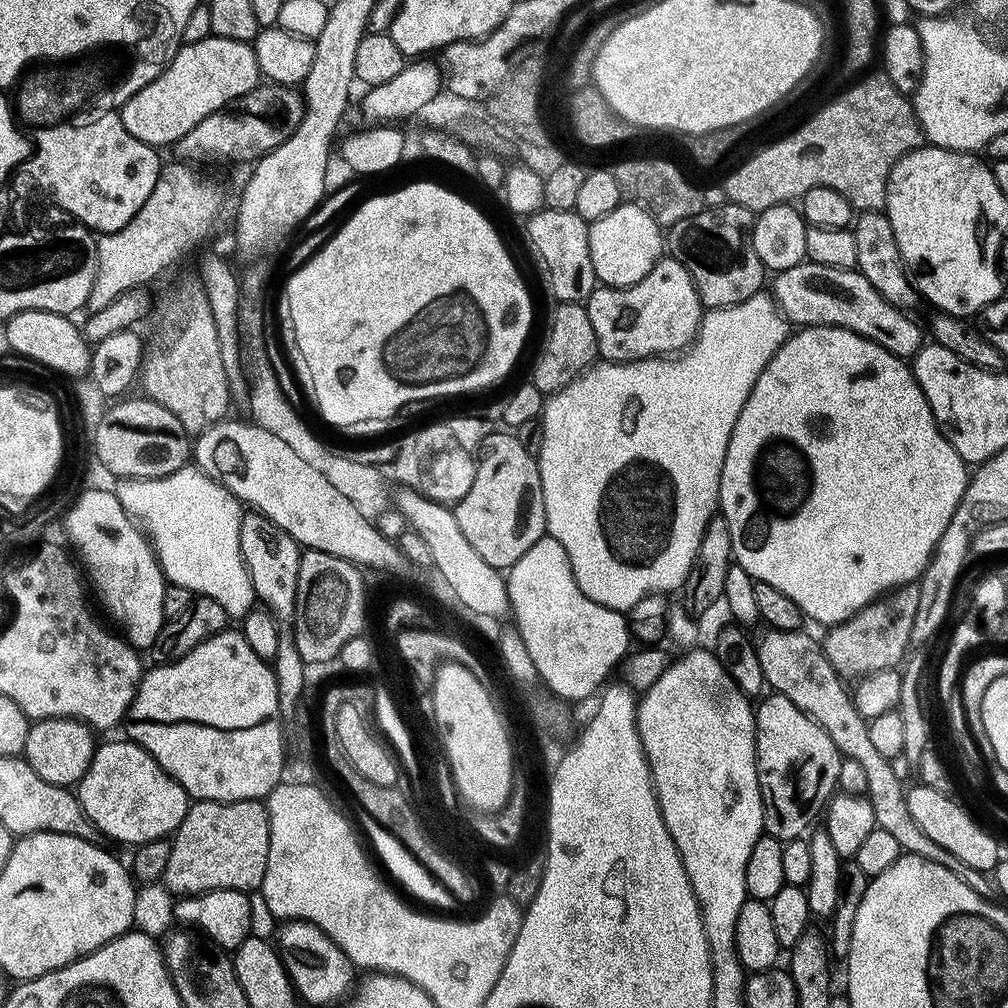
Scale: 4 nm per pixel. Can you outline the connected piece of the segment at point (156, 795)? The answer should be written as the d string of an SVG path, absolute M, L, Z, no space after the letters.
M127 738L112 740L109 744L101 743L92 756L90 766L84 777L80 779L75 789L76 799L89 825L96 828L104 836L117 840L120 844L152 844L155 840L171 837L178 825L184 821L190 807L190 797L187 790L175 778L166 774L157 760L145 750L141 744L133 744Z

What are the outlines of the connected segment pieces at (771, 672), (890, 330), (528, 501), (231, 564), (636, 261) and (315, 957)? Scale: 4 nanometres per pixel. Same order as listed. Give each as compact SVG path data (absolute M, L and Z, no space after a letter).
M768 630L765 633L756 644L758 662L762 662L765 685L773 693L790 698L790 702L794 702L798 710L802 710L814 722L818 722L818 726L822 726L822 730L830 734L835 748L845 759L861 763L867 780L866 799L870 801L874 810L877 827L889 831L897 839L903 851L942 865L980 897L993 899L996 888L985 873L967 865L950 850L927 838L925 832L917 826L916 820L912 819L903 781L895 777L891 761L885 759L871 743L867 719L855 708L853 697L848 690L846 692L843 679L834 670L830 658L824 652L823 643L819 639L815 640L807 630L799 632Z
M805 260L798 266L792 266L789 270L777 273L773 280L772 297L776 301L777 308L781 311L781 315L793 325L850 329L851 332L874 341L903 360L911 359L924 344L922 332L919 326L909 317L911 315L901 308L896 308L892 303L886 302L878 294L878 290L870 285L869 279L859 272L859 269L822 266L821 263Z
M511 431L502 432L504 433L489 433L484 439L482 445L484 455L476 465L474 486L455 505L454 511L462 534L466 534L466 542L470 542L470 546L474 546L474 550L478 550L478 554L482 554L486 562L490 562L490 566L498 570L507 570L514 562L518 562L518 558L522 558L522 554L526 554L526 550L530 550L530 546L534 546L534 542L545 536L546 525L537 457L528 453Z
M185 466L174 474L157 480L133 480L124 478L115 485L114 491L118 502L128 511L129 516L148 537L160 569L169 585L177 584L180 588L196 596L209 596L226 610L230 618L243 618L253 610L257 603L254 586L248 576L243 554L240 553L239 530L242 517L242 504L219 482L210 479L196 466Z
M621 202L607 214L591 221L588 225L588 241L590 242L590 262L594 262L594 274L601 285L610 288L634 286L634 282L642 282L646 274L662 259L666 248L666 240L662 228L648 210L636 204Z
M293 920L281 923L279 927L280 959L284 961L284 969L292 978L297 997L308 1004L336 1004L340 999L343 1001L354 988L352 959L316 924L309 924L306 920Z

